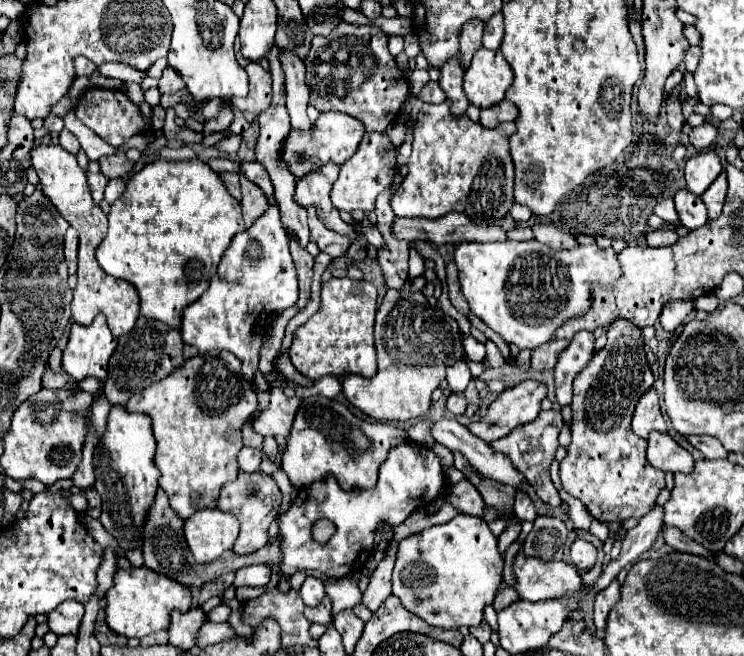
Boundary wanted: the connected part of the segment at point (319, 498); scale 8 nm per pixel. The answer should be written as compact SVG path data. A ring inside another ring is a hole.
M406 443L394 447L388 459L380 467L380 479L374 489L344 491L336 479L324 479L312 487L302 489L296 501L292 501L286 515L280 517L282 535L282 571L292 575L296 571L320 571L326 577L342 577L350 571L360 571L372 553L374 535L380 523L390 527L400 525L416 509L422 509L426 501L434 501L444 487L444 471L440 461L430 449L418 443ZM424 453L424 463L420 455ZM318 519L330 519L336 525L334 537L326 545L316 545L310 537L312 523Z

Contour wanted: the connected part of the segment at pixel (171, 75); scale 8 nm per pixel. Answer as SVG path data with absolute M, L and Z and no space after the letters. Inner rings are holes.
M166 67L162 77L160 77L160 85L158 85L160 93L174 93L184 89L184 79L182 75L174 69L174 67Z

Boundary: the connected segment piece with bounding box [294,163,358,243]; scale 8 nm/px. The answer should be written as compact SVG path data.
M326 163L318 171L312 171L310 175L304 175L296 183L294 199L302 207L314 205L318 209L320 221L324 221L326 227L330 227L336 233L342 233L344 237L350 239L350 243L354 243L358 239L358 235L354 233L354 227L344 223L338 217L336 207L332 207L332 203L330 203L330 189L332 189L334 181L338 179L338 173L340 173L340 167L336 163Z

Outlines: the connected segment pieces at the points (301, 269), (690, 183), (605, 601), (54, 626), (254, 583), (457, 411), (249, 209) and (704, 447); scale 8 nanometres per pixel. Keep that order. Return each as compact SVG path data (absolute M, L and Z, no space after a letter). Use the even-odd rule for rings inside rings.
M292 239L290 241L290 251L292 251L292 259L298 271L298 283L300 283L300 299L296 303L298 309L304 309L308 299L310 299L310 283L312 283L312 265L314 265L314 257L300 249L298 243Z
M702 151L686 161L686 189L694 195L702 195L712 181L720 175L722 163L718 165L718 155L714 151Z
M616 579L596 595L596 601L594 601L594 623L596 623L596 627L598 627L598 635L600 635L600 637L602 637L604 627L606 627L608 611L612 609L612 605L614 605L618 599L620 599L620 583L618 583Z
M64 601L52 613L48 613L50 631L56 635L76 635L80 619L84 615L84 605L76 601Z
M250 565L236 571L236 587L266 587L270 583L272 571L268 565Z
M450 393L448 403L446 403L448 411L454 415L462 415L466 411L466 397L462 393Z
M240 175L240 185L242 185L242 213L244 213L244 223L246 223L246 227L250 227L252 221L258 219L260 213L264 213L268 209L268 199L260 191L260 187L256 187L244 175Z
M690 435L688 441L692 447L696 447L708 459L726 459L726 455L728 455L728 451L722 447L722 443L708 435Z

